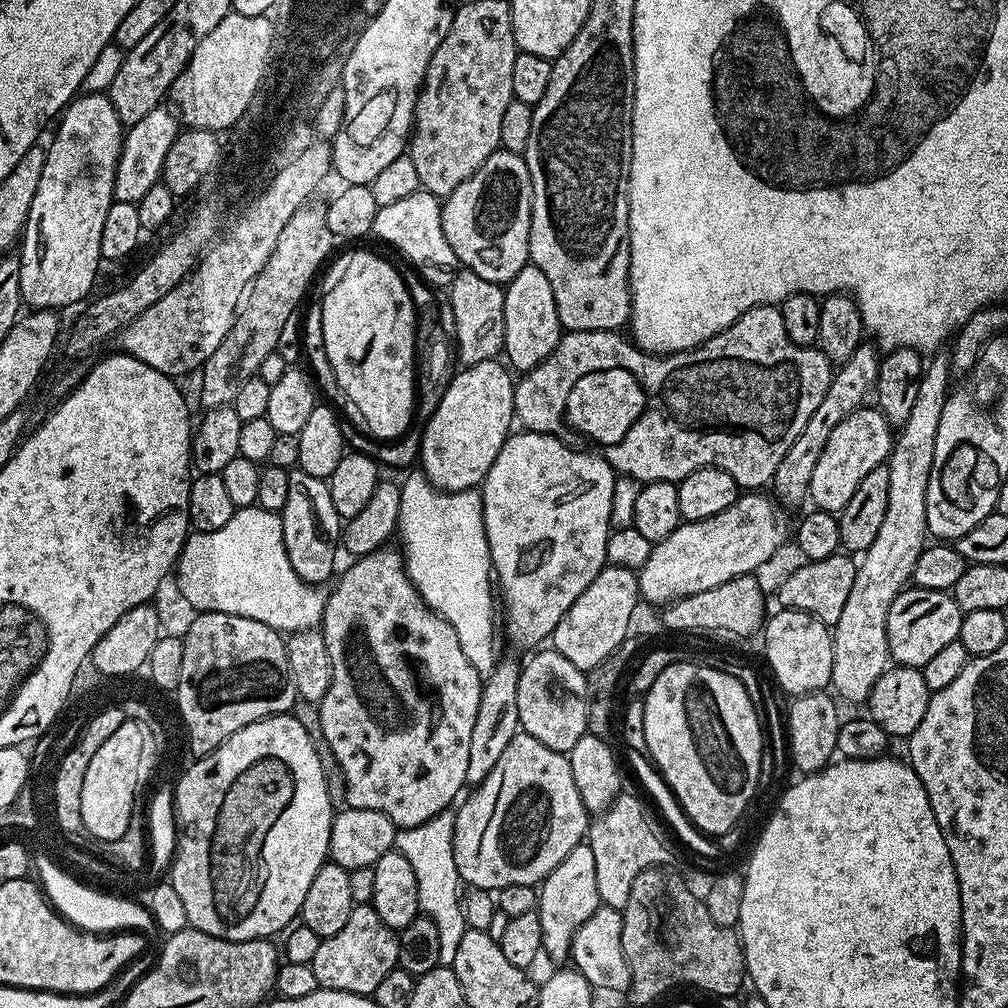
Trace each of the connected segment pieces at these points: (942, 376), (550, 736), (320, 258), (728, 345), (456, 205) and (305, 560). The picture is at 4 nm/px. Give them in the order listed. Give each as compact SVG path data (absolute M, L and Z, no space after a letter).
M936 354L927 361L924 377L918 386L918 399L910 410L910 418L899 425L894 436L892 453L886 461L890 470L890 498L886 500L886 518L882 518L882 527L878 529L878 538L870 542L870 546L859 557L854 574L854 586L850 589L850 599L842 609L842 618L831 629L834 646L834 670L831 687L836 688L835 695L841 701L849 700L852 704L863 705L868 695L874 690L874 682L878 682L881 674L888 671L890 657L888 639L886 638L886 618L890 614L890 606L894 598L904 591L911 581L914 562L924 552L929 539L926 526L926 486L930 482L930 466L934 466L934 438L938 438L938 421L942 418L942 406L946 406L950 383L953 379L952 365L947 355Z
M536 650L531 653L532 656L527 661L523 661L520 677L518 678L518 718L520 719L520 726L523 732L530 734L534 738L538 738L538 742L542 742L542 746L550 746L550 750L555 752L568 753L570 749L578 743L578 738L589 735L588 733L588 716L590 713L589 706L584 705L584 700L580 696L575 696L572 692L580 692L580 694L587 693L587 678L585 676L585 669L574 666L574 662L570 662L570 658L562 658L562 654L558 654L554 650L547 650L548 652L540 652L544 650Z
M302 207L283 227L269 261L248 289L229 333L214 354L206 358L199 373L201 409L229 407L238 398L238 390L246 378L259 373L266 354L276 351L286 322L297 315L296 307L307 294L316 271L331 254L334 237L326 222L327 211L323 207L310 207Z
M770 304L746 310L746 314L739 316L729 328L722 330L717 336L712 336L706 343L699 344L698 347L685 352L673 352L664 355L644 352L641 348L636 347L631 339L625 338L623 340L620 335L619 331L565 331L561 335L558 346L554 346L552 353L542 363L534 366L529 372L523 373L515 381L514 416L519 423L520 420L524 423L521 425L527 431L550 434L572 448L592 449L620 476L629 476L631 480L641 482L653 480L679 482L685 480L691 472L699 468L721 468L726 470L726 474L730 474L734 478L734 482L739 484L741 489L760 490L771 485L774 470L778 470L778 462L782 462L782 458L785 456L786 450L790 450L794 438L798 438L798 434L802 434L802 426L806 426L810 414L814 414L818 402L822 402L834 375L832 361L828 359L825 352L820 351L819 347L807 348L790 342L790 334L786 334L786 325L782 322L779 307Z
M497 150L490 154L466 182L443 197L440 213L446 242L467 271L504 286L529 263L532 183L521 153Z
M299 470L289 471L288 477L290 495L286 498L283 512L279 513L286 554L290 558L290 566L294 566L294 574L298 574L300 580L320 586L323 580L331 581L337 571L336 548L338 552L342 540L342 518L338 510L334 510L327 480L314 478L314 474Z

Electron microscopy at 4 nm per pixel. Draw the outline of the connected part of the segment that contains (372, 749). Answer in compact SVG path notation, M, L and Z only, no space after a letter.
M385 546L365 556L355 557L351 561L352 565L344 573L342 573L343 571L339 573L340 581L338 581L338 576L335 583L331 585L331 587L333 586L332 593L330 591L327 593L324 602L324 618L320 621L318 628L324 633L326 650L330 654L332 681L330 690L326 690L326 694L320 699L319 709L325 740L330 744L330 750L334 752L334 756L342 768L342 773L345 774L347 807L378 810L382 814L386 814L386 818L390 818L390 822L396 825L397 829L402 829L422 826L422 822L434 818L439 812L449 811L457 803L456 795L466 788L468 784L466 765L470 758L470 733L474 731L474 718L478 718L482 678L474 670L474 666L470 666L466 654L462 654L462 646L458 646L458 634L454 634L454 626L450 626L450 622L446 622L446 618L433 612L426 601L420 597L404 568L403 555L395 547L393 548Z

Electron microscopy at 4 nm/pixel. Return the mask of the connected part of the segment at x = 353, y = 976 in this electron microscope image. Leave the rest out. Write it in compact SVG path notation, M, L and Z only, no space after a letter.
M357 904L350 918L346 918L346 926L342 926L338 934L321 939L311 963L314 978L318 978L322 988L371 996L374 986L378 986L390 970L398 967L399 945L397 929L386 926L371 904Z

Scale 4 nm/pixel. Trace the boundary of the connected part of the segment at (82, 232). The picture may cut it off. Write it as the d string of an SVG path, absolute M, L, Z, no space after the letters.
M99 92L77 95L64 109L59 120L60 125L54 128L54 142L44 153L38 194L34 194L34 202L30 202L30 214L24 223L24 235L18 245L20 299L32 310L61 310L67 304L79 305L89 299L88 291L96 280L96 271L102 265L102 222L106 220L106 210L110 210L114 203L114 178L126 131L110 98Z

